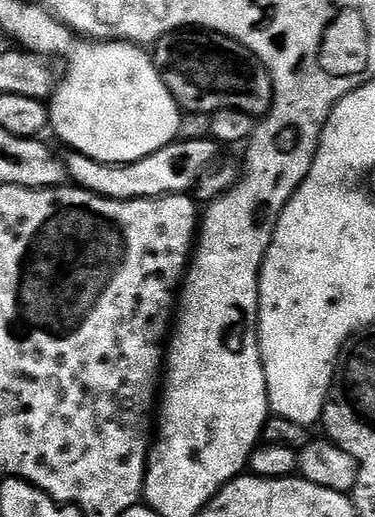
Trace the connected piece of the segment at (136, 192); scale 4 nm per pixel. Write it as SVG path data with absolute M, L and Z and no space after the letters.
M201 137L198 139L178 139L164 145L164 149L156 149L156 153L131 163L101 163L87 155L81 155L79 151L70 151L67 154L68 157L65 156L64 166L69 182L73 186L80 187L83 191L90 191L105 199L132 201L133 199L159 199L165 195L185 195L193 192L197 188L198 178L204 173L204 169L208 169L208 165L219 158L219 155L219 144L209 137Z

